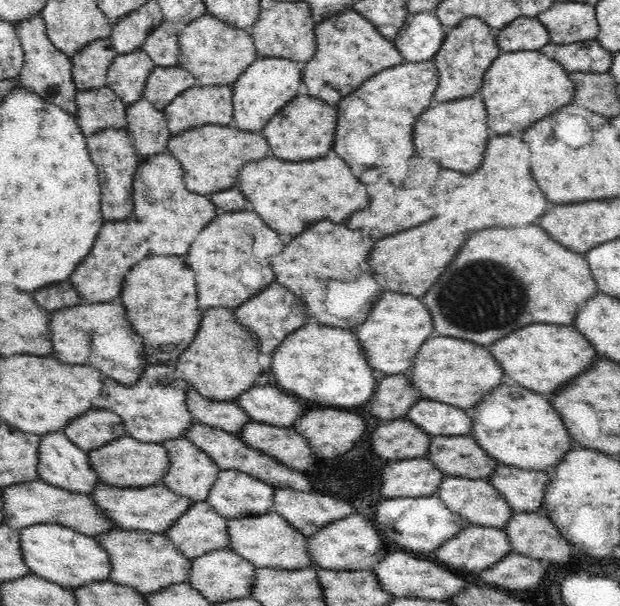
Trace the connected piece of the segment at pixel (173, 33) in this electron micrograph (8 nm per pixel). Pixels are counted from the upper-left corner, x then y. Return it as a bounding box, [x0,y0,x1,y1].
[141,19,181,67]

